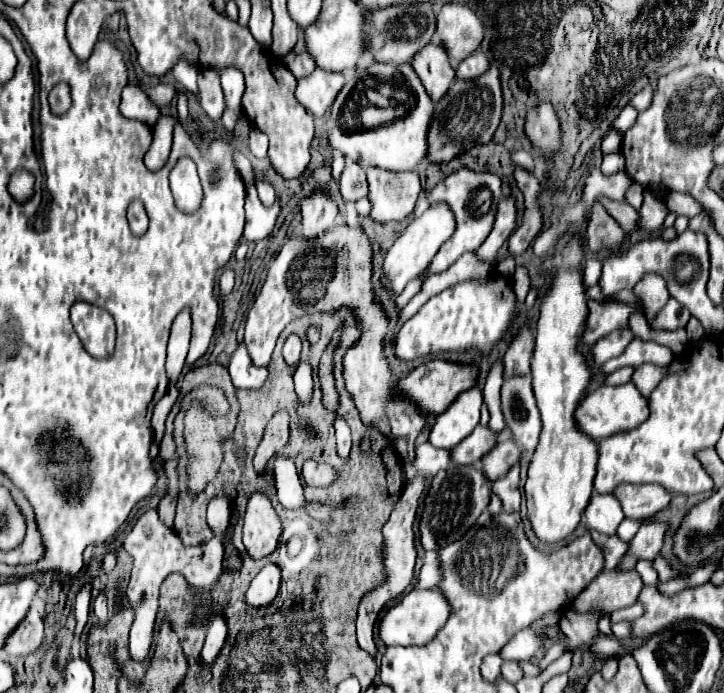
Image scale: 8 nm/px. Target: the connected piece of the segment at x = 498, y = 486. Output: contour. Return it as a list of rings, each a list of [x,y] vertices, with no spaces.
[[[514,465],[504,477],[492,483],[492,491],[502,499],[504,511],[520,511],[520,467]]]

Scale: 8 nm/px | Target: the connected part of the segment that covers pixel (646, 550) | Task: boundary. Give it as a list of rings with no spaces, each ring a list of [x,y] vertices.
[[[648,521],[642,523],[636,537],[630,541],[630,551],[624,557],[624,561],[618,565],[618,569],[634,569],[636,559],[648,559],[652,561],[656,555],[660,555],[666,533],[670,525],[664,521]]]

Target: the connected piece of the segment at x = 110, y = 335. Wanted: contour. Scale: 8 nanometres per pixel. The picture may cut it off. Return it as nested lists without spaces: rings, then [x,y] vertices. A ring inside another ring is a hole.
[[[74,303],[72,323],[90,355],[110,355],[114,351],[116,329],[108,311],[88,303]]]

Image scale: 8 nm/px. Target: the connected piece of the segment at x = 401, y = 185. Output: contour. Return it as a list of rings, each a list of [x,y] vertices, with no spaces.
[[[368,167],[368,199],[372,201],[370,217],[374,221],[402,221],[406,219],[420,193],[420,179],[416,171],[396,173],[386,169]]]

